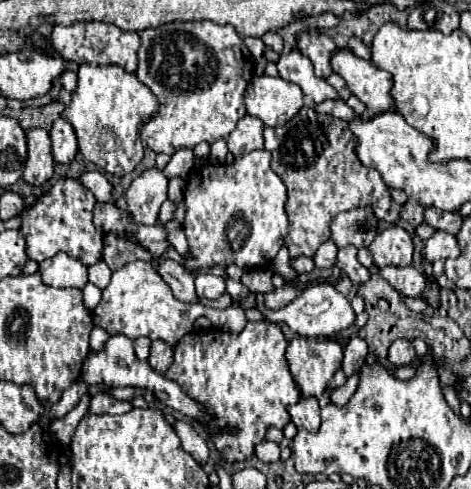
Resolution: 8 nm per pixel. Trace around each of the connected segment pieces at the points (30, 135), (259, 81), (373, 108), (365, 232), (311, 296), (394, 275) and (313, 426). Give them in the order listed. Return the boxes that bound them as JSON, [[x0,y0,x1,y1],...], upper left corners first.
[[23,129,53,185],[245,75,303,127],[331,49,393,113],[331,207,377,247],[261,283,355,337],[381,265,427,299],[287,397,321,433]]

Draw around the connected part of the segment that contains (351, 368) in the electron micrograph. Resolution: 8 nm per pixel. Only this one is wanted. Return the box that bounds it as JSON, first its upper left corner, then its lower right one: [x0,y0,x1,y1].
[343,335,369,377]

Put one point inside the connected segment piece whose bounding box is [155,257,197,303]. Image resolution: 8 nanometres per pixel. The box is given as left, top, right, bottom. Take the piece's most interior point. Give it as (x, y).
(180, 280)

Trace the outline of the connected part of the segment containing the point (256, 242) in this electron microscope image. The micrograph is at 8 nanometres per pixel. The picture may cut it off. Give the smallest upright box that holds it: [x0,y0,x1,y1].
[183,151,289,271]

